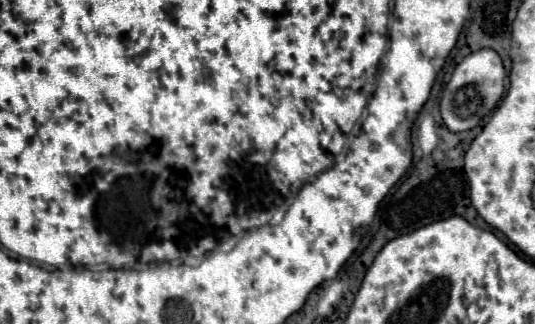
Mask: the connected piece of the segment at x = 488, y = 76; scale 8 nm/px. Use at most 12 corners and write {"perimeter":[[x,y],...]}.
{"perimeter":[[483,48],[457,64],[439,110],[451,132],[475,128],[505,92]]}

